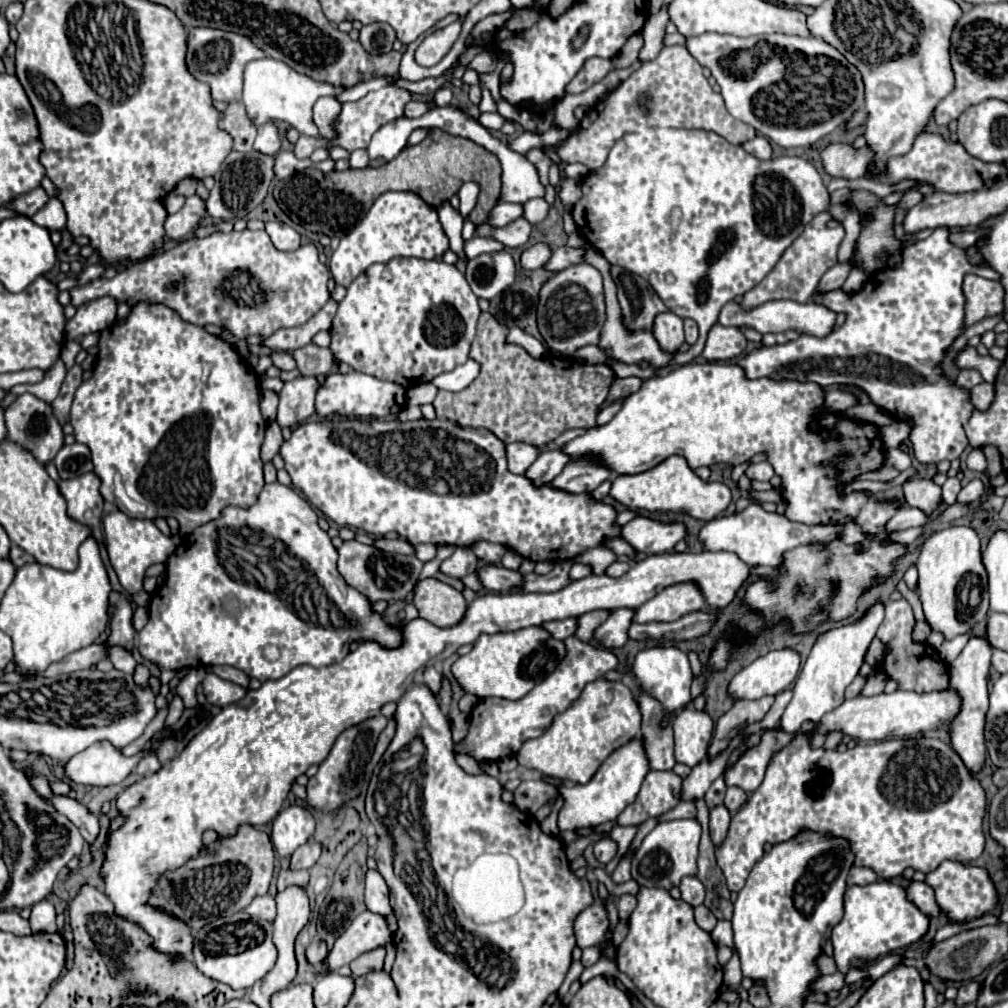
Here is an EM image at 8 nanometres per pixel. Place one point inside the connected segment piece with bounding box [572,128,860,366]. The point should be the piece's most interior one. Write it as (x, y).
(703, 221)

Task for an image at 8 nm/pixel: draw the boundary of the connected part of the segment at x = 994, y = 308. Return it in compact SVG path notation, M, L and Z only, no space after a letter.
M966 274L962 292L966 296L966 326L972 326L988 316L996 316L1004 310L1004 288L1000 282Z

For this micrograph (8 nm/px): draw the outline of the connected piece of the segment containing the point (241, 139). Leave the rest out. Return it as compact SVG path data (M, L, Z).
M230 102L224 110L224 118L220 120L220 128L224 128L234 138L234 148L238 152L250 152L256 140L256 126L244 112L242 102Z

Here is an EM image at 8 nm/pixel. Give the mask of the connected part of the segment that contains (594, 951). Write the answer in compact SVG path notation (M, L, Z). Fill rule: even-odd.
M594 946L594 948L584 948L584 950L582 950L582 964L588 968L588 966L596 964L600 956L602 956L602 954L600 954L600 948L598 948L598 946Z

